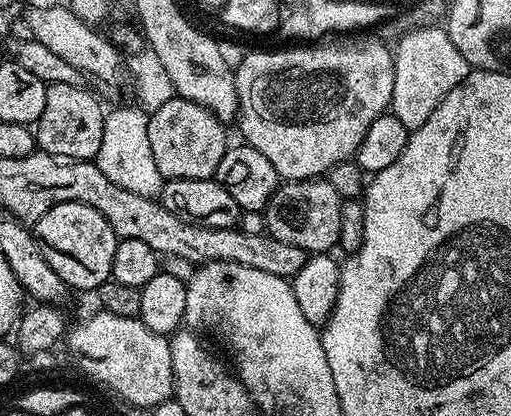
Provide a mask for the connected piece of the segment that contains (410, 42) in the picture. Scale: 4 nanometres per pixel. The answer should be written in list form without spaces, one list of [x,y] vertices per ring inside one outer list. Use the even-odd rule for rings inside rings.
[[[436,24],[419,27],[402,35],[393,50],[393,67],[395,68],[395,88],[391,112],[403,124],[403,128],[415,131],[423,128],[431,117],[431,112],[443,104],[447,92],[451,92],[465,81],[470,72],[470,64],[463,60],[459,48],[451,44],[451,36],[444,25]]]

